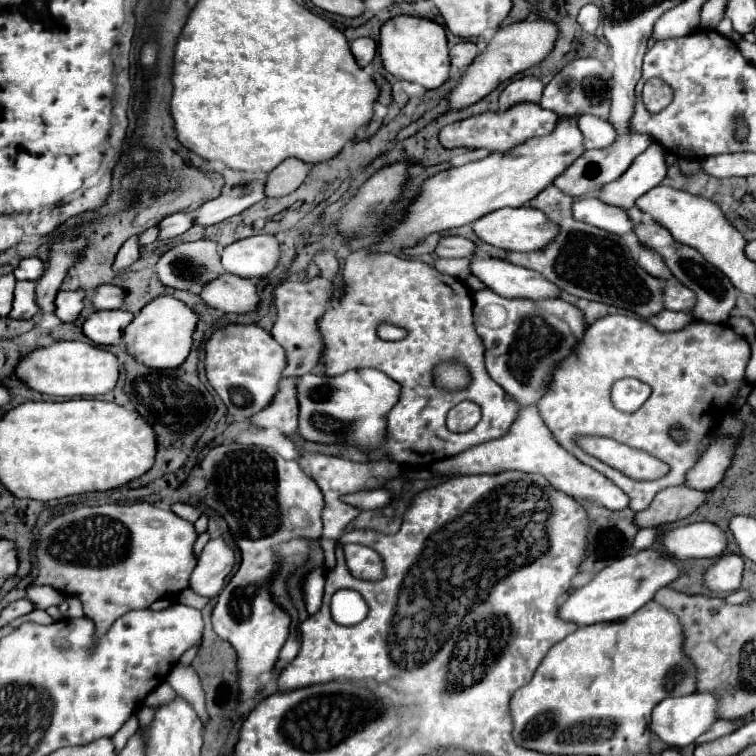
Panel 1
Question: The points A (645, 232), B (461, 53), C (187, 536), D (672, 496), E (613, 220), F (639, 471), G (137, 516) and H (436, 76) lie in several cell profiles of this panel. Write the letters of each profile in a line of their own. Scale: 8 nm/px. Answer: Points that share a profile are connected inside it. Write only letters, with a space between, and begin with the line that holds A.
A
B
C G
D
E
F
H

